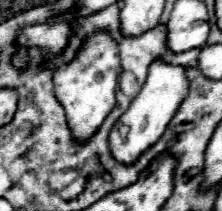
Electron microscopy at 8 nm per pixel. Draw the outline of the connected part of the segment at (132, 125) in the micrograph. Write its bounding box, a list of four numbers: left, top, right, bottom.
[108,60,188,164]

